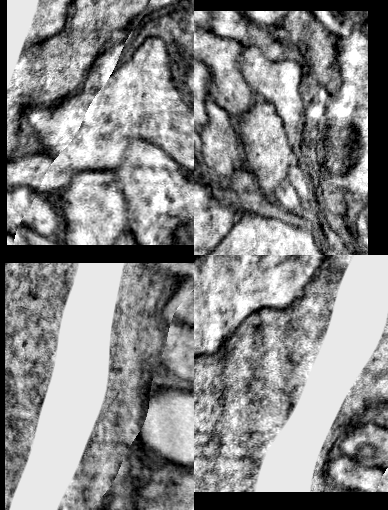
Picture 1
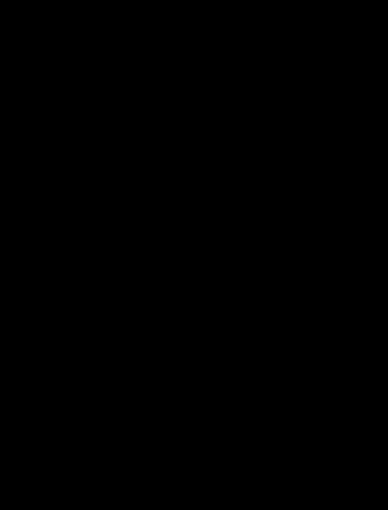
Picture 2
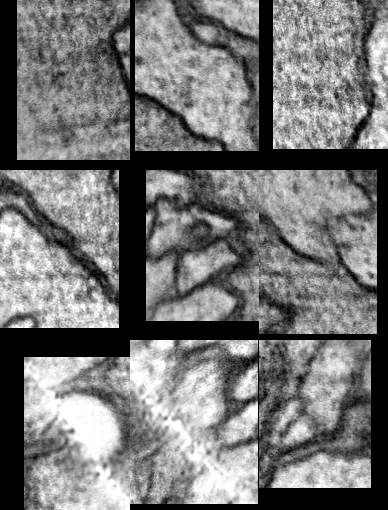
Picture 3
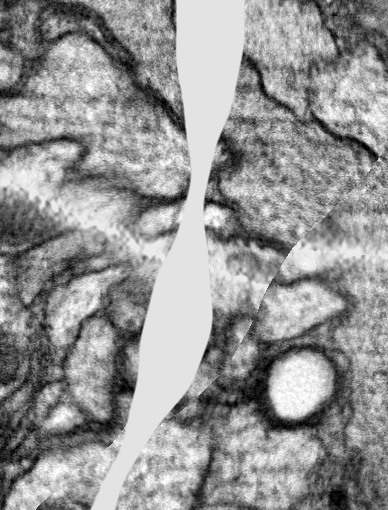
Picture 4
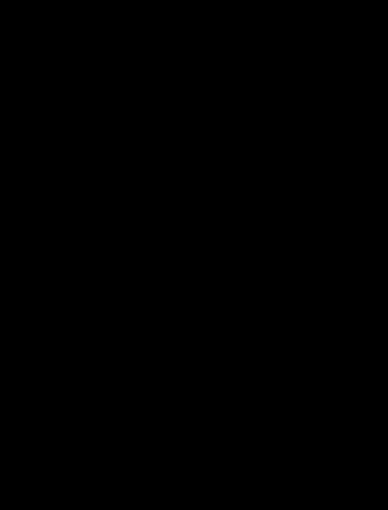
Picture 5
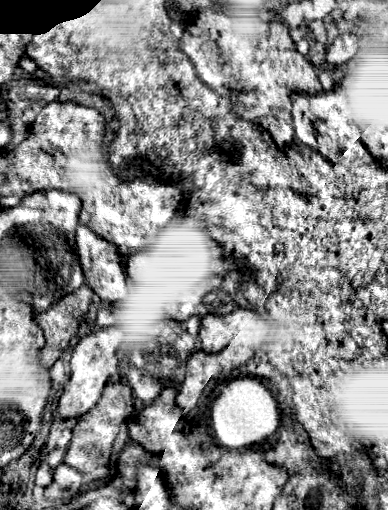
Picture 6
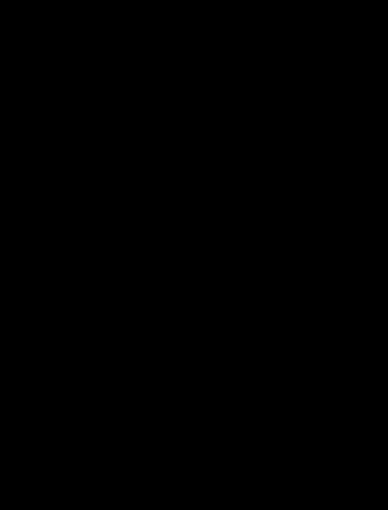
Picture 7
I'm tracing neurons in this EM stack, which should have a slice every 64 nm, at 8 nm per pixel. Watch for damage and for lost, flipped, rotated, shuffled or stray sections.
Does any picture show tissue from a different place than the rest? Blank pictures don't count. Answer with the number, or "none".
none

